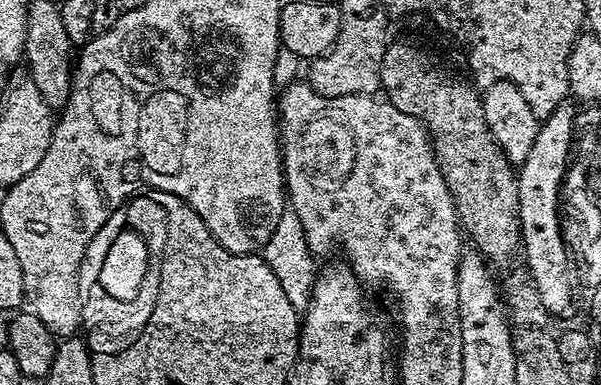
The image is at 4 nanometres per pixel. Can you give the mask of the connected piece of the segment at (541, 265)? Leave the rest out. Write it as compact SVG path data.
M568 102L562 103L543 119L528 157L519 165L517 171L518 218L521 220L520 235L524 264L529 268L533 283L536 284L537 296L542 306L555 316L563 315L572 300L570 274L572 260L559 226L562 181L572 160L572 134L576 130L574 127L576 110L570 105Z

